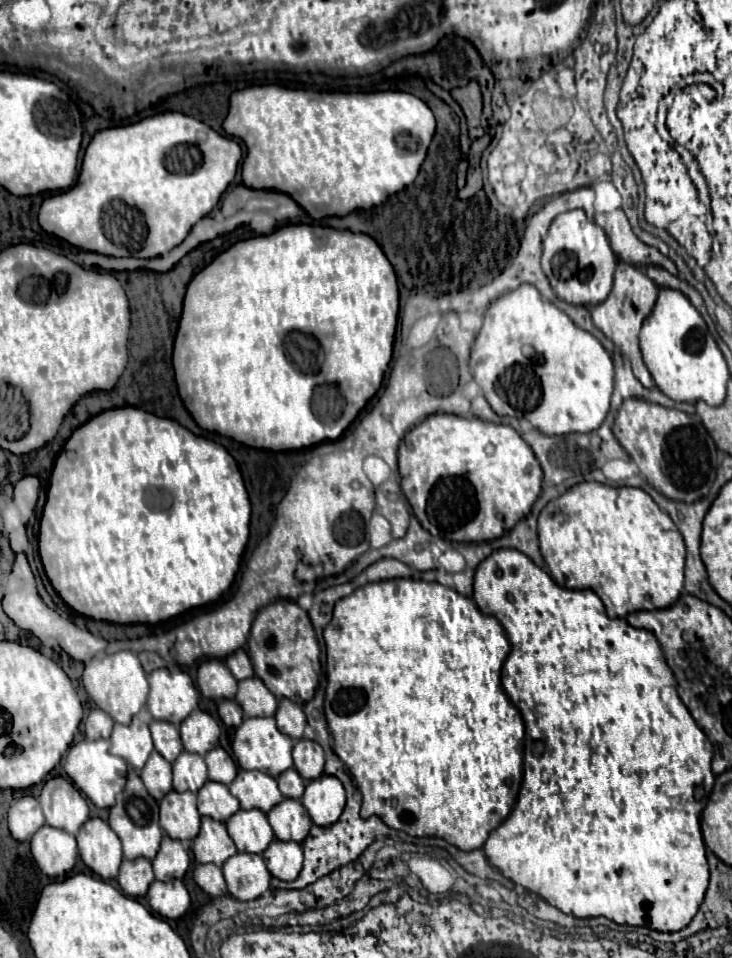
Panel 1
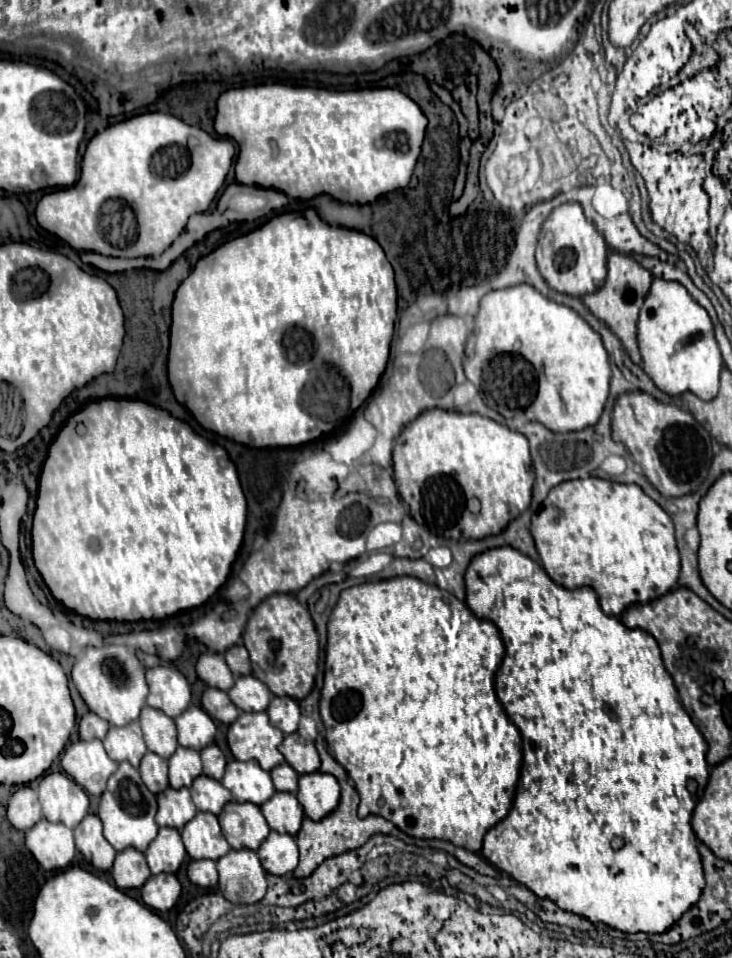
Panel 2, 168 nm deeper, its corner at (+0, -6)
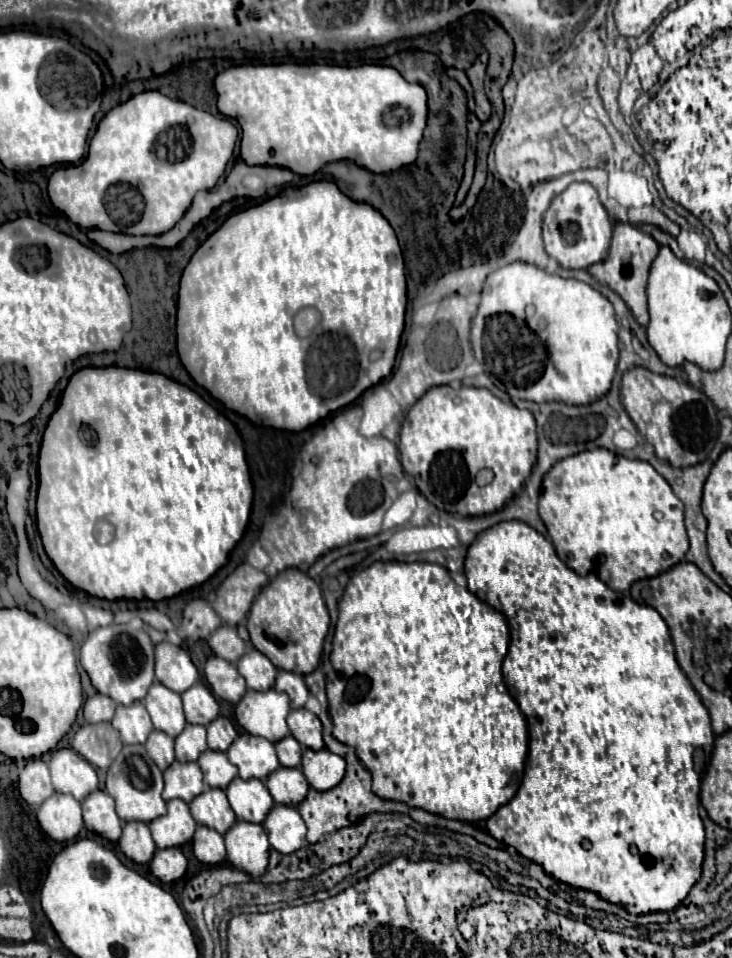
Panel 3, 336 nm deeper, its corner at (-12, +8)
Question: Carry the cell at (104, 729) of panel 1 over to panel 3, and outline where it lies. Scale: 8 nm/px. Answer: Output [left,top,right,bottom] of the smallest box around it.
[83,694,115,722]

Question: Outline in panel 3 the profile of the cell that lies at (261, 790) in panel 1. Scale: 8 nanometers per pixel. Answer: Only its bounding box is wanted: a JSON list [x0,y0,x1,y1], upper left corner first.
[227,732,281,780]

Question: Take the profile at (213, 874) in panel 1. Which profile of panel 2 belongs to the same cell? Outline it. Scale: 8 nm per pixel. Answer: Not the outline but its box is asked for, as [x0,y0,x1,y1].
[187,860,219,888]

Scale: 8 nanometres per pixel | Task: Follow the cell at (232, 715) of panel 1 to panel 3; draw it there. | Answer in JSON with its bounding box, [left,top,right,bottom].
[205,656,247,704]

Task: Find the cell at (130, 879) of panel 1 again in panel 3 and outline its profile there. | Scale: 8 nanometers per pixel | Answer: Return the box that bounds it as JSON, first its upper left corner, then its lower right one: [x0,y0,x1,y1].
[119,822,157,864]

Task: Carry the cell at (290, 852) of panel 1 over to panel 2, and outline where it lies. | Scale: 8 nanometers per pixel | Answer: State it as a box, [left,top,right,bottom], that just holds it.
[257,832,299,876]

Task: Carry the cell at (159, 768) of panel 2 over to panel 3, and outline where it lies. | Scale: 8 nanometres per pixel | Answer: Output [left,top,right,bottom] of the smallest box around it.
[145,730,175,770]

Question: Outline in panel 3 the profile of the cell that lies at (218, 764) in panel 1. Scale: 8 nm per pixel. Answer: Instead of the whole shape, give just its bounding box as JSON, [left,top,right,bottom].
[207,716,237,752]

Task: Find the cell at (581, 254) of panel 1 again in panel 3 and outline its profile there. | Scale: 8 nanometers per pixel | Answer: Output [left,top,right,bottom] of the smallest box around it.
[543,182,613,270]

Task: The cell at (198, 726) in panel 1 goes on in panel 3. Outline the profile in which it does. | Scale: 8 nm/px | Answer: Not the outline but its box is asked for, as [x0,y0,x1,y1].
[181,682,219,726]

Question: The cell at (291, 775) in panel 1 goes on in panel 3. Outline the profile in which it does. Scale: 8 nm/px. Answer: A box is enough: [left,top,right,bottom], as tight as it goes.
[275,736,301,768]

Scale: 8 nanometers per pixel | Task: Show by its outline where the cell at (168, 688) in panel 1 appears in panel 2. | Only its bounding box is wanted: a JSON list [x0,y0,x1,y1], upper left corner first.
[147,666,191,718]

